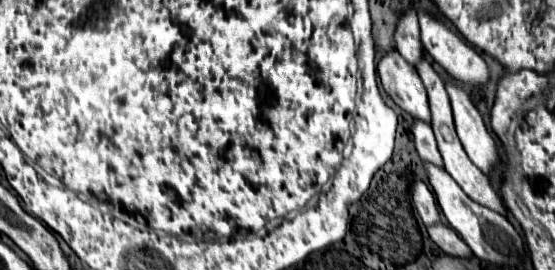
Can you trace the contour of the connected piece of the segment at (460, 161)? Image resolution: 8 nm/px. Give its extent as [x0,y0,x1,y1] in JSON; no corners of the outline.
[417,60,507,216]

